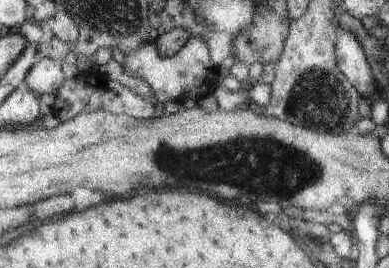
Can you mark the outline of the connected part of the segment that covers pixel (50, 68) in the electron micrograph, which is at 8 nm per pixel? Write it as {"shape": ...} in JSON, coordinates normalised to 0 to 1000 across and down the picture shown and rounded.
{"shape":[[[123,216],[95,220],[62,287],[67,332],[95,358],[139,354],[165,299],[154,235]]]}

